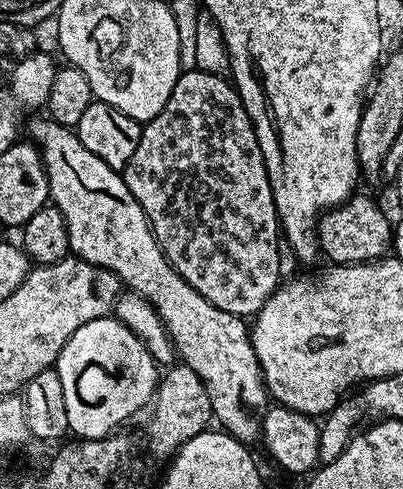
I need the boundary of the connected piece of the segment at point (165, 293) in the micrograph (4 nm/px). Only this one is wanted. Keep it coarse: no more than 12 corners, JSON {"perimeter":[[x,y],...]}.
{"perimeter":[[27,120],[71,254],[150,305],[215,422],[260,439],[249,324],[173,269],[123,174]]}

